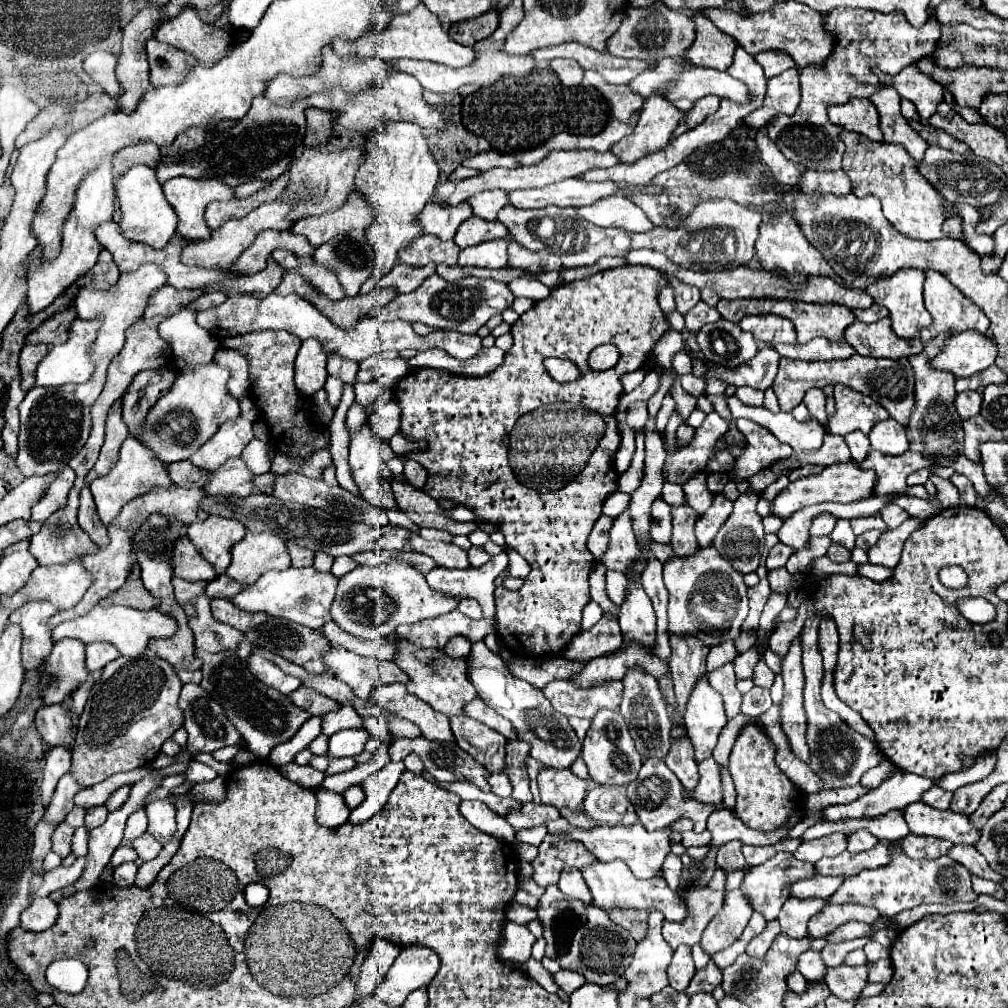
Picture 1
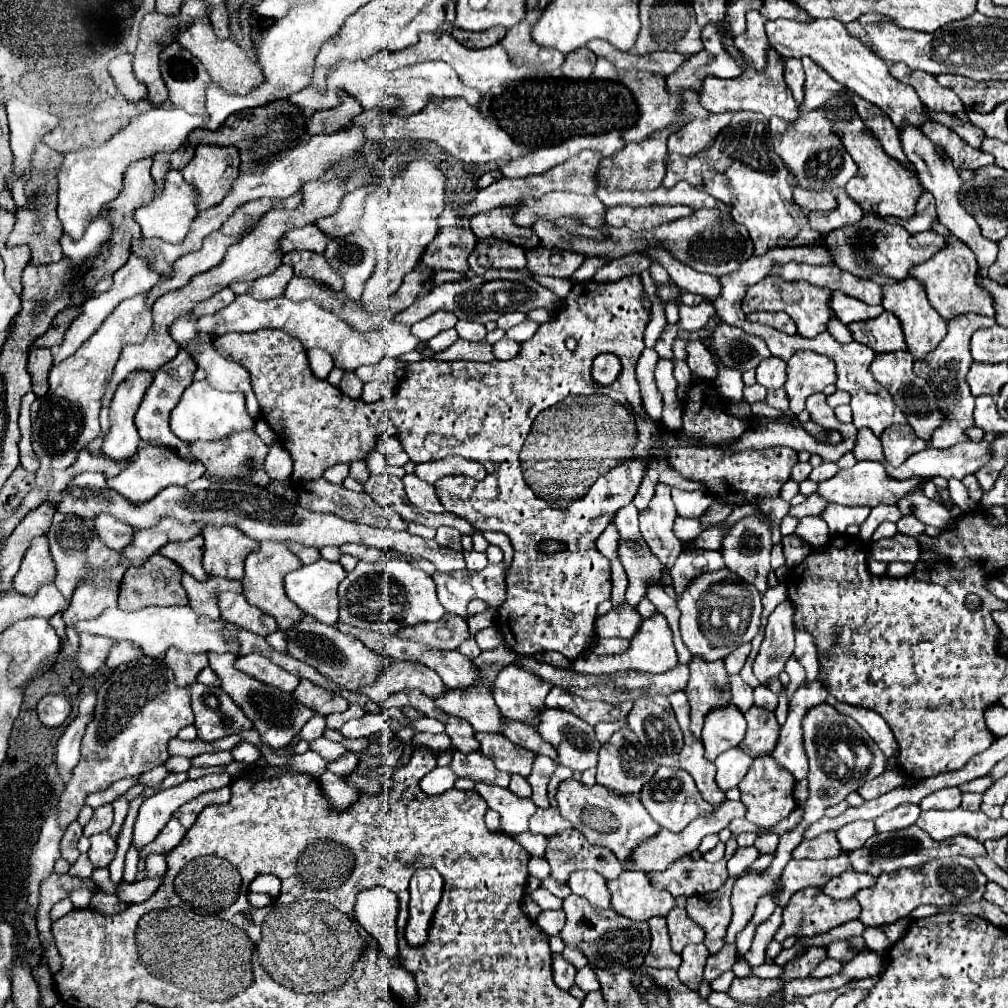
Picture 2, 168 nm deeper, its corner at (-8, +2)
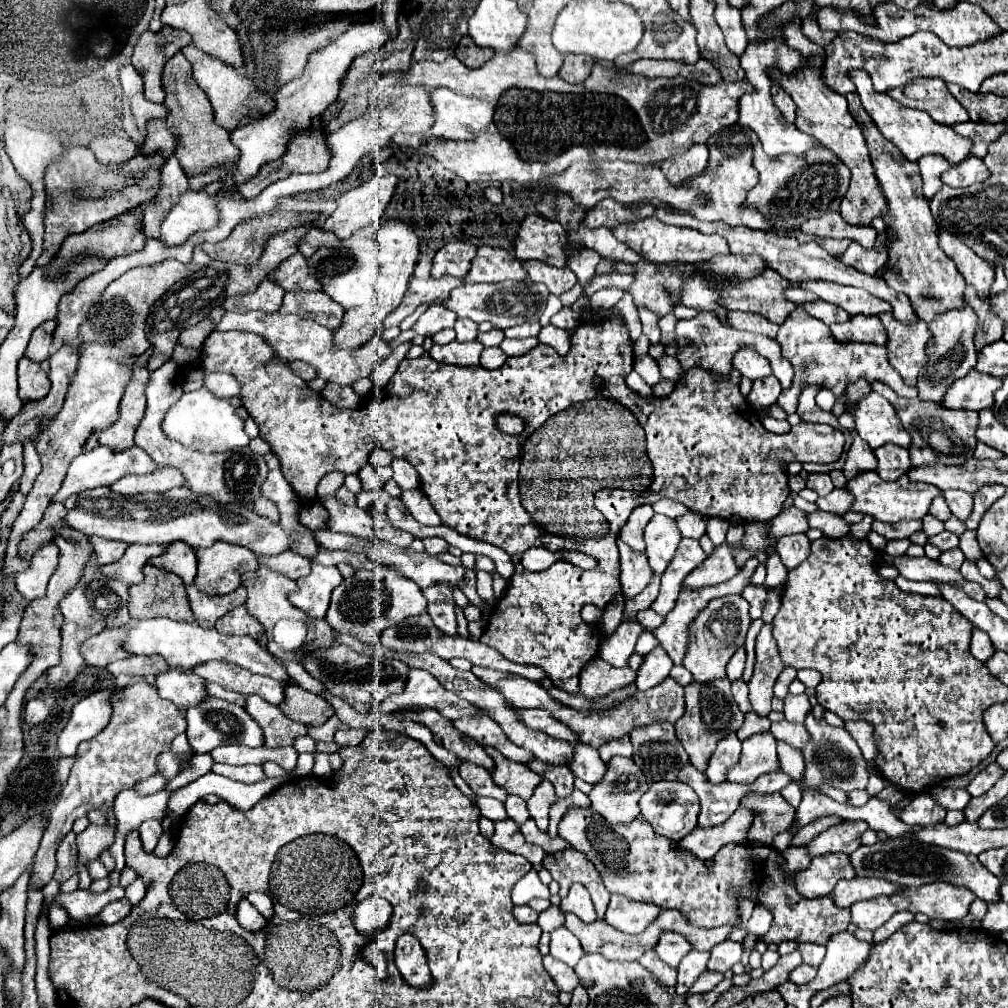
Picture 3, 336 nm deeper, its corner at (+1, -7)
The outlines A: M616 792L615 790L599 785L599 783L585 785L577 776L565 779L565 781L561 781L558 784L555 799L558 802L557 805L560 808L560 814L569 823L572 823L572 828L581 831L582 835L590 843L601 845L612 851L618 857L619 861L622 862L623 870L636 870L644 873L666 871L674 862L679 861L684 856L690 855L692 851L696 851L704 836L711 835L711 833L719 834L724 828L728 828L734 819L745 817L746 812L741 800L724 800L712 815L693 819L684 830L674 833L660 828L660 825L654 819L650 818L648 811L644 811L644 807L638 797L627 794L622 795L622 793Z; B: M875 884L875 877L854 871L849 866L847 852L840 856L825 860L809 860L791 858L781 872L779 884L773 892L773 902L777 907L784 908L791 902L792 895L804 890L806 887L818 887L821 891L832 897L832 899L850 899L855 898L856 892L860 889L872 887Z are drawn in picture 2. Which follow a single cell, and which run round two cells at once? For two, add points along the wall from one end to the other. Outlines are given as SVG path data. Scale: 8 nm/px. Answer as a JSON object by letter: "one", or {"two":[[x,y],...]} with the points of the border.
{"A":{"two":[[660,828],[653,835],[640,842],[629,853],[626,861],[633,869]]},"B":{"two":[[850,867],[832,876],[821,888]]}}

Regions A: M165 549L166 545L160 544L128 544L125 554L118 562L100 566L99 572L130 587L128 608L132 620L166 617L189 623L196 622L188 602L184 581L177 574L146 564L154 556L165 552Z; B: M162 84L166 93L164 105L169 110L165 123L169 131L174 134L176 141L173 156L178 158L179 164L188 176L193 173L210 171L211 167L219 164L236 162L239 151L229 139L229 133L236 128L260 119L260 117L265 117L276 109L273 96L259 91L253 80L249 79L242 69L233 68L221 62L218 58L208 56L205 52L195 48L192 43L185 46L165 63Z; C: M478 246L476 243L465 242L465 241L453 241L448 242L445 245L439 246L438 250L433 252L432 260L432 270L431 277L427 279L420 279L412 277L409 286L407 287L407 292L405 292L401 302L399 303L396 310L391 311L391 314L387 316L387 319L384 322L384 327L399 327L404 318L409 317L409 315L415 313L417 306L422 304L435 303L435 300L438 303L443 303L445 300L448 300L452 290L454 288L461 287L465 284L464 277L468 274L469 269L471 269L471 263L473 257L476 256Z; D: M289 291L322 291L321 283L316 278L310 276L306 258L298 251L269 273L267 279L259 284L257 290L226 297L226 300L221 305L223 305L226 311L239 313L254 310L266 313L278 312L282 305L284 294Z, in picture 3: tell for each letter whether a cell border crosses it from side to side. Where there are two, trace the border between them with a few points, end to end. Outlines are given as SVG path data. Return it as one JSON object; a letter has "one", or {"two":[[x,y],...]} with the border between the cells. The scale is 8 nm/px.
{"A":{"two":[[146,564],[141,569],[143,579],[130,587]]},"B":{"two":[[180,51],[191,65],[192,78],[208,97],[214,120],[229,132]]},"C":{"two":[[431,277],[437,278],[442,275],[449,275],[463,279]]},"D":{"two":[[267,279],[270,278],[278,283],[286,291]]}}

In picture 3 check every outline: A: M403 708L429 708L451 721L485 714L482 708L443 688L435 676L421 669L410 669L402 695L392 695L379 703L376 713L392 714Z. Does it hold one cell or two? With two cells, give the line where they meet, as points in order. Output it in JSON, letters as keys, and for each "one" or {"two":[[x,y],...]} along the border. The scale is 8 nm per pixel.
{"A":"one"}

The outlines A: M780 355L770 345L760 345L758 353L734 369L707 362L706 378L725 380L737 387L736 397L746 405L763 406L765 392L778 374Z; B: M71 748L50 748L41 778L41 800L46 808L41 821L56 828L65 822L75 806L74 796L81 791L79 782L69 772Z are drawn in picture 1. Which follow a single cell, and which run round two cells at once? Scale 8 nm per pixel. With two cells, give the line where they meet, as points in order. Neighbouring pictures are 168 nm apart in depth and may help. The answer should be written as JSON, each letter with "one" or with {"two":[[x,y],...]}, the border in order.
{"A":{"two":[[737,388],[746,385],[764,392]]},"B":{"two":[[69,772],[57,782],[46,806]]}}

